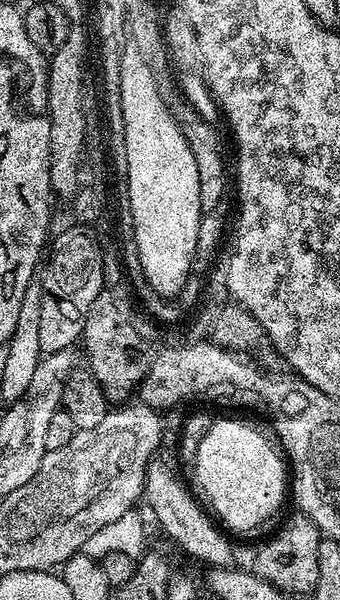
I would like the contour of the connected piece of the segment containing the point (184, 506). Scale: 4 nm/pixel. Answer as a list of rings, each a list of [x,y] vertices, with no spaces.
[[[159,460],[148,463],[142,498],[145,503],[148,501],[148,506],[152,509],[157,524],[164,529],[165,536],[178,549],[200,562],[206,562],[210,568],[231,567],[233,539],[221,529],[217,519],[202,505],[201,499],[193,494],[176,479],[175,472],[166,463]]]

